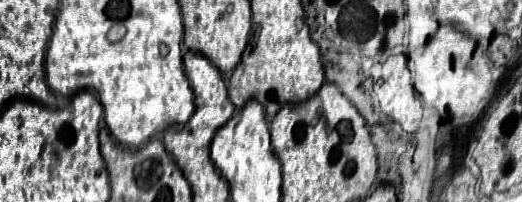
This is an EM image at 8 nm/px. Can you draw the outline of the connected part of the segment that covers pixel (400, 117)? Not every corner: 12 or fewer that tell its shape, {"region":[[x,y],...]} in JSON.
{"region":[[404,56],[376,64],[370,76],[390,122],[416,132],[422,106]]}

